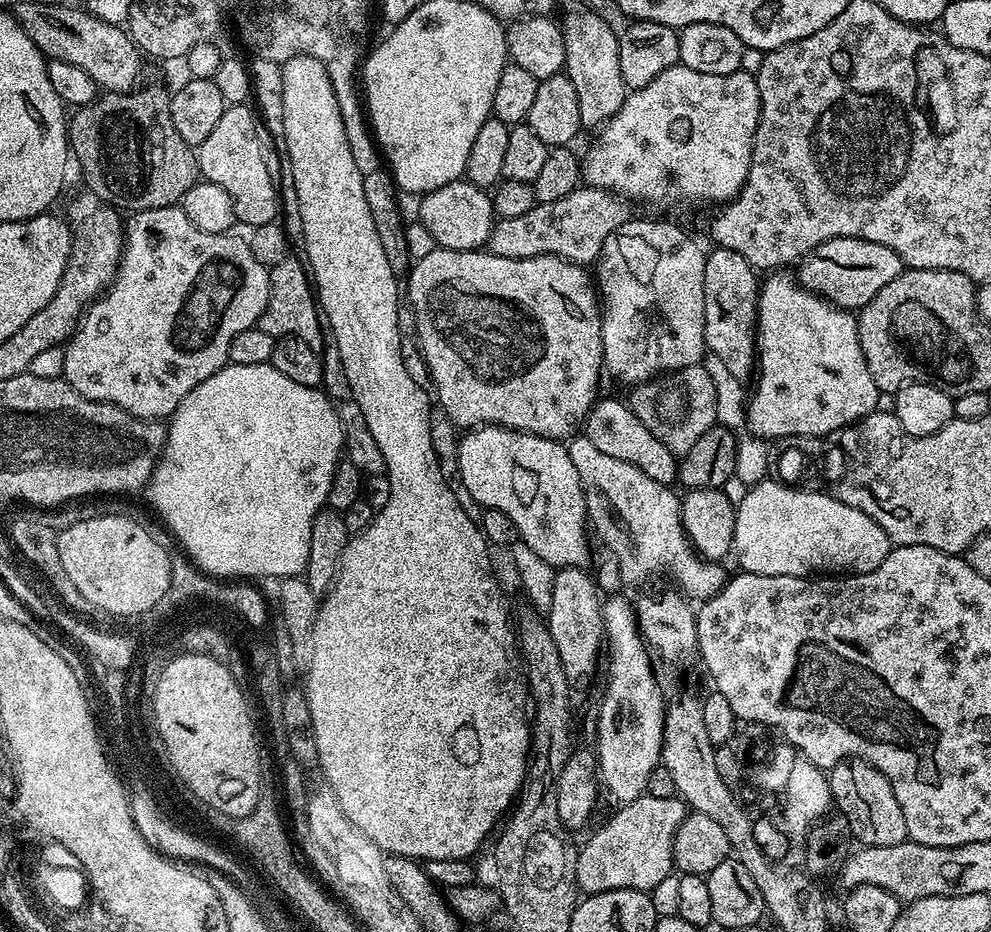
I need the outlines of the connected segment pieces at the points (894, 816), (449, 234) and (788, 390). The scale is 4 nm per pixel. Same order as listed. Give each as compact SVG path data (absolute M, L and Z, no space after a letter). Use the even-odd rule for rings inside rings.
M859 758L839 760L827 773L828 785L832 791L832 802L835 811L850 822L853 837L861 845L898 846L908 839L906 818L902 818L902 806L894 798L890 782L872 764Z
M461 178L446 182L446 186L438 186L438 190L433 192L423 193L419 200L419 223L424 224L430 234L434 234L437 246L446 250L474 252L487 245L498 217L492 205L491 195L485 189L474 186L466 178Z
M776 270L763 277L760 286L760 298L756 302L756 369L754 381L756 389L751 389L746 400L746 424L753 436L763 438L765 441L780 440L783 436L828 436L839 433L847 424L855 424L857 420L863 420L871 412L877 411L882 393L874 386L874 378L870 378L870 370L866 366L866 358L862 354L862 346L858 338L857 317L847 308L839 308L837 304L831 304L822 296L817 296L809 288L804 288L795 275L788 270Z

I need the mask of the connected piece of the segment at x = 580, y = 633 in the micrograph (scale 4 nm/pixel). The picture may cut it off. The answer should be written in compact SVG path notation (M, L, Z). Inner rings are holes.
M557 568L552 583L550 606L546 609L546 619L550 638L554 638L554 647L558 650L558 658L562 658L562 671L566 674L568 689L573 694L584 692L592 684L596 676L596 663L600 660L600 646L605 643L603 624L602 592L597 588L596 581L583 568Z

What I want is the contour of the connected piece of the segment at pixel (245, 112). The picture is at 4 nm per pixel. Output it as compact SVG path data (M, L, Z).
M233 104L225 107L222 118L218 118L218 126L206 137L196 152L196 162L200 166L200 175L203 179L214 182L230 194L230 202L234 202L234 214L237 221L248 228L273 223L281 215L280 168L282 172L282 156L274 145L274 138L268 133L266 125L260 119L257 109L248 104Z

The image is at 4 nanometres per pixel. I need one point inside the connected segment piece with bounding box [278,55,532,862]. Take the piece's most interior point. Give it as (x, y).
(420, 713)

